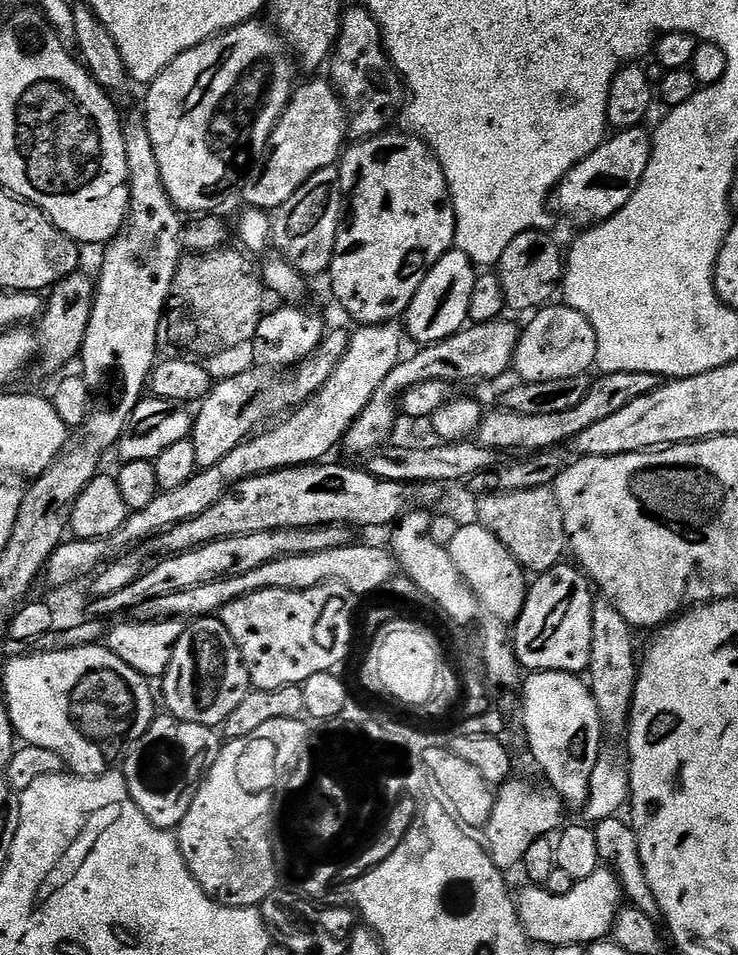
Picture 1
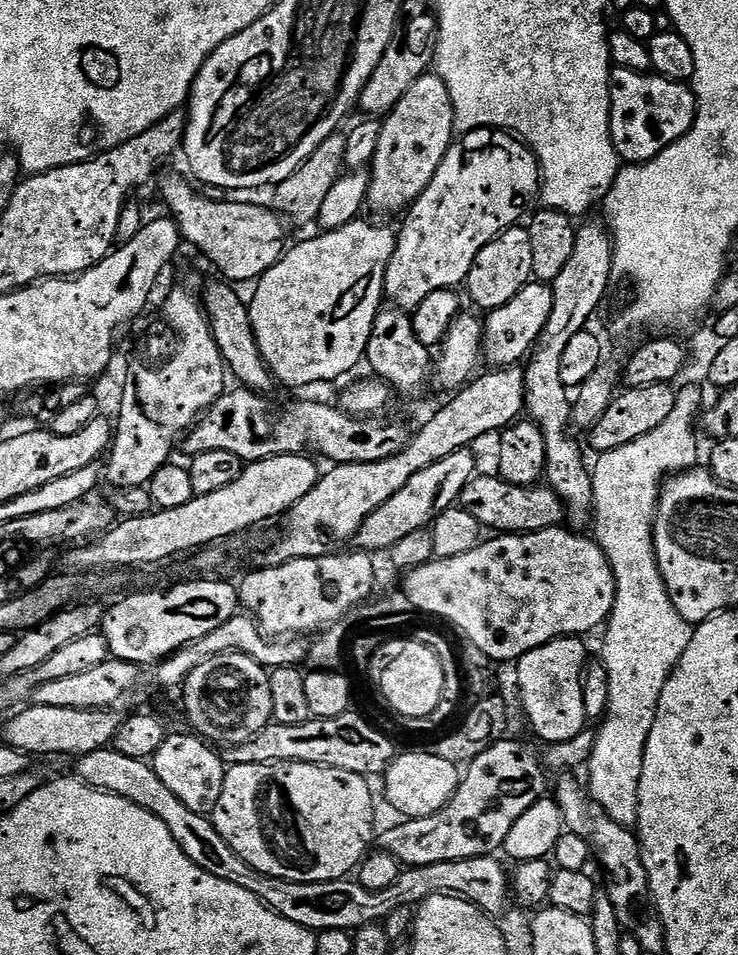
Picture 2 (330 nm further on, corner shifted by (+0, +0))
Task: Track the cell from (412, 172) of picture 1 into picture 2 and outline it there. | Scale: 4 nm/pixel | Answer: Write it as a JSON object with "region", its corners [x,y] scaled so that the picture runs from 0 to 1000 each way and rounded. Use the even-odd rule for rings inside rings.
{"region":[[[577,77],[550,94],[531,116],[519,123],[512,157],[501,173],[500,219],[509,222],[542,222],[558,217],[588,186],[599,165],[614,154],[618,125],[610,107],[610,94],[589,77]]]}

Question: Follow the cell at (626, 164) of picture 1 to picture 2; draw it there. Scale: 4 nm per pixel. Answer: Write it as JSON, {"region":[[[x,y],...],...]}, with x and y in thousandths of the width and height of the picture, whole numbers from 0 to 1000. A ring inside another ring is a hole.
{"region":[[[835,71],[828,76],[825,139],[847,173],[874,172],[893,165],[897,157],[936,136],[942,123],[943,98],[931,87],[852,71]]]}

